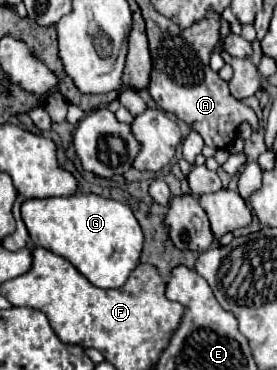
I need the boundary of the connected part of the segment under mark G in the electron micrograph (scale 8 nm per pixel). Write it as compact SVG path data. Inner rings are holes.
M93 193L27 199L21 205L21 219L37 247L45 247L51 253L67 259L95 287L123 287L139 263L143 233L133 211L125 203Z

